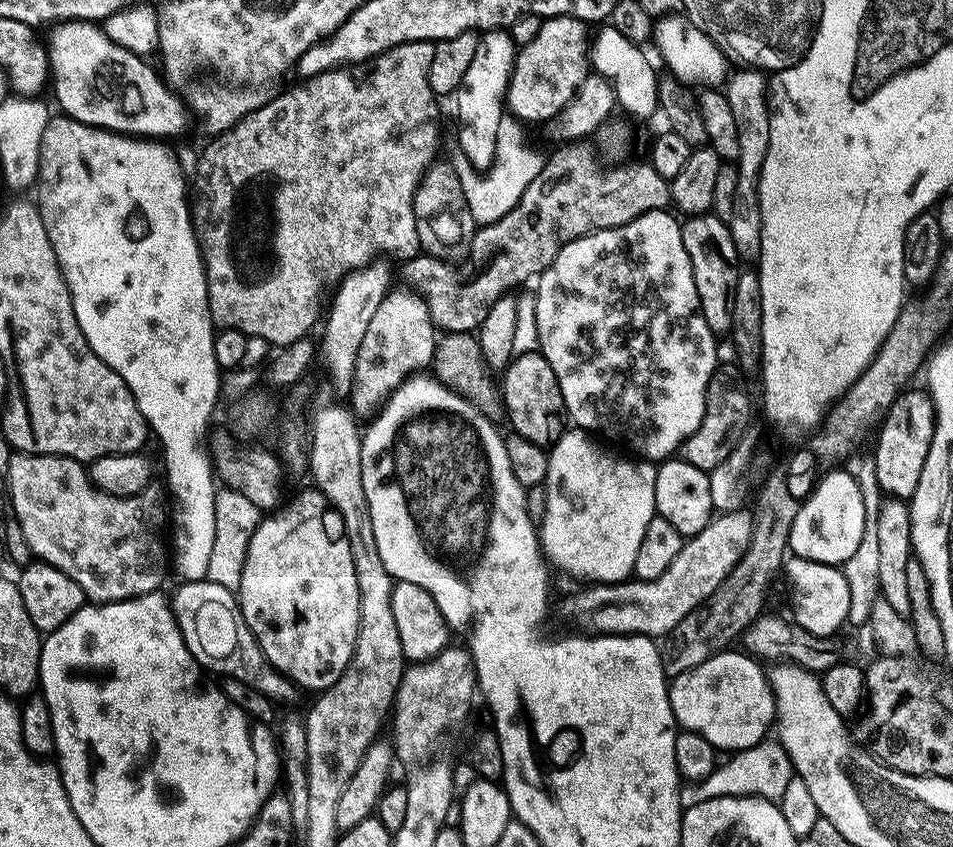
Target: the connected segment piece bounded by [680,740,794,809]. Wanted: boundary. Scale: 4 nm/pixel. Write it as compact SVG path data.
M763 740L755 746L733 753L728 761L719 763L706 779L687 781L680 787L680 804L683 809L696 806L710 798L734 796L758 796L764 800L779 802L794 778L792 760L779 741Z

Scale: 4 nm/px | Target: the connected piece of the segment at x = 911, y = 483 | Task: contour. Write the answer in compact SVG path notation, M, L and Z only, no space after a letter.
M906 390L896 399L894 406L890 406L875 437L876 484L885 492L885 497L903 502L911 501L914 490L918 490L918 478L922 478L922 466L936 429L936 412L932 409L931 396L924 390L912 391Z

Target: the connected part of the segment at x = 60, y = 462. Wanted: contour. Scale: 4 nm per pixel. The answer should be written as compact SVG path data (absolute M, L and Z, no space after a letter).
M13 451L12 457L8 459L6 475L8 475L8 494L6 496L14 506L18 523L22 526L22 532L28 543L29 553L37 561L54 566L58 570L62 570L62 574L74 578L74 582L78 582L78 586L82 586L84 595L89 601L98 604L112 604L115 600L133 600L136 596L150 594L161 587L160 583L163 582L164 575L170 572L170 512L169 509L164 509L166 488L163 483L150 482L142 491L133 496L115 496L94 487L92 480L88 477L87 467L72 456L34 456L27 452L17 451Z

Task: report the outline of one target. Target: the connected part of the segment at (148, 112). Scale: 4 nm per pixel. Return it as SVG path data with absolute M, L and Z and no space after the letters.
M66 20L51 32L52 37L46 40L50 88L56 91L63 115L133 138L168 138L164 136L176 136L187 126L185 101L156 77L147 59L116 45L103 27L87 20Z

